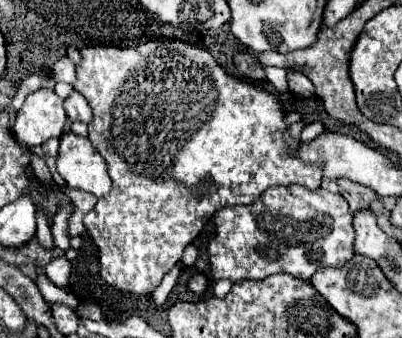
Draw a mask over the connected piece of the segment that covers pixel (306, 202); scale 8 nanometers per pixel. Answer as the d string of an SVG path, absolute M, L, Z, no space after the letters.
M300 185L272 187L252 205L224 207L214 213L216 235L208 245L212 279L266 279L274 273L288 273L298 279L310 279L318 267L340 267L354 257L354 227L352 213L342 195L334 195L326 189L308 191Z

